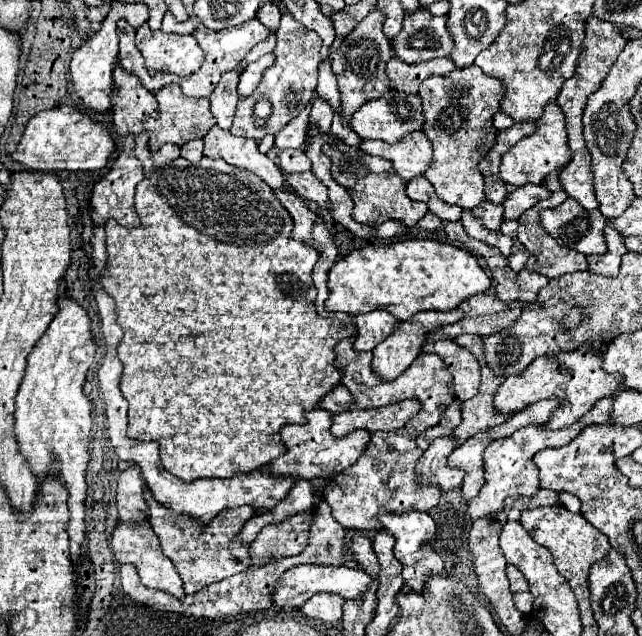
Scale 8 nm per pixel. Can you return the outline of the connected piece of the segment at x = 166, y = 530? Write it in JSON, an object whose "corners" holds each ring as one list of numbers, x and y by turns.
{"corners":[[148,489,144,491,144,499,150,509,150,517,148,517,150,525,160,539,164,555,168,559,172,559,172,563,176,565,176,569,184,581,186,593,196,593,210,583,228,579,228,577,248,569,248,565,250,565,248,549,230,549,230,547,232,547,232,537,250,519,252,509,240,509,242,513,238,513,238,517,230,517,230,509,220,511,206,527,202,527,202,523,198,523,198,519,190,519,188,515,174,515,174,511,170,511,168,507,162,507,162,503,158,503,150,495]]}

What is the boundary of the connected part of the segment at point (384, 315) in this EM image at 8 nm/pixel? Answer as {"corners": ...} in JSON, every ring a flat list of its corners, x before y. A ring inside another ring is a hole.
{"corners":[[372,311,366,315,358,315,358,337,354,341,354,351,372,351,394,331,396,323,398,321,388,311]]}

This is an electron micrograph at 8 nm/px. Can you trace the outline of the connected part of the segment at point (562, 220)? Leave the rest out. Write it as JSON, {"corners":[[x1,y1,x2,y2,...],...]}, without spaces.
{"corners":[[566,199,554,209,544,209,542,227,564,247,580,251,584,255,606,253,604,223,606,217,594,209,582,209,574,199]]}

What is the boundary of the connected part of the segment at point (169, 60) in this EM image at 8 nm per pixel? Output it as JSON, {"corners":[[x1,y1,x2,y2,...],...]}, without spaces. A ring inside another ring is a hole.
{"corners":[[148,23,140,25,136,31,136,47,144,57,144,67,154,71,168,71,176,75,196,73,202,65,202,49,196,37,174,35,166,31,152,31]]}

